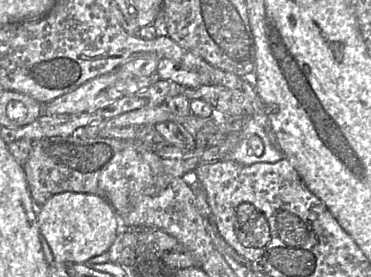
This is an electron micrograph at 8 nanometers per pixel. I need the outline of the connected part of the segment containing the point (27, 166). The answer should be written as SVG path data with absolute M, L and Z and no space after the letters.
M54 136L33 142L27 161L23 164L30 195L35 205L42 206L52 196L63 192L100 194L99 176L111 160L124 149L152 151L138 139L79 138Z

